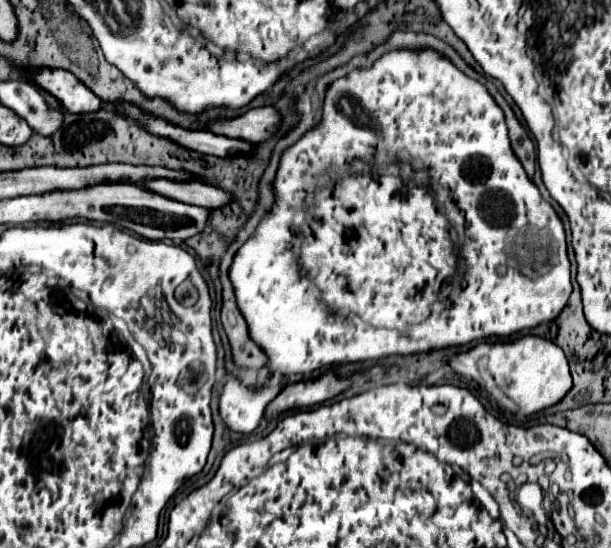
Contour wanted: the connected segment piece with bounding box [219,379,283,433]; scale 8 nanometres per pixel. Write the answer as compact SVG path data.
M227 381L219 395L219 417L235 433L251 433L265 411L265 405L283 387L261 387L257 391L243 389L239 381Z

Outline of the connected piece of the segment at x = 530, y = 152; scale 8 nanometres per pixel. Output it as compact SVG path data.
M479 75L483 85L487 85L489 93L495 97L495 101L501 105L503 113L505 113L505 119L507 119L507 127L509 127L509 139L511 139L511 145L513 145L513 151L519 155L523 167L529 171L529 177L533 177L533 171L535 171L535 147L533 147L533 141L531 137L527 135L527 131L523 129L523 125L519 123L519 119L515 117L513 109L509 107L509 103L501 97L501 93L495 89L493 81L491 79L485 79L483 75Z

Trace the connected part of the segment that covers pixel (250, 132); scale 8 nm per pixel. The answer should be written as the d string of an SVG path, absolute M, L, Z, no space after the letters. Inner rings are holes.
M257 107L257 109L249 109L239 117L213 119L207 123L207 131L231 139L259 143L273 135L277 123L279 123L279 115L275 113L273 107Z

